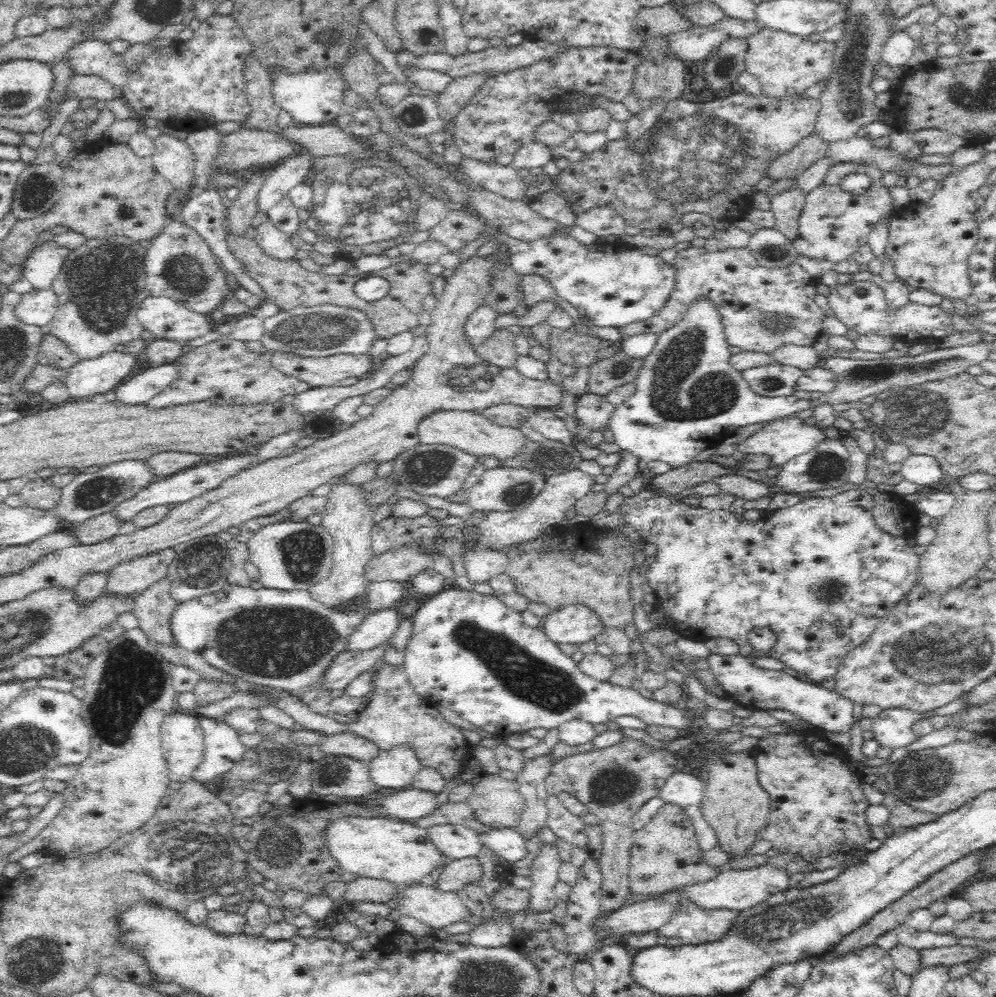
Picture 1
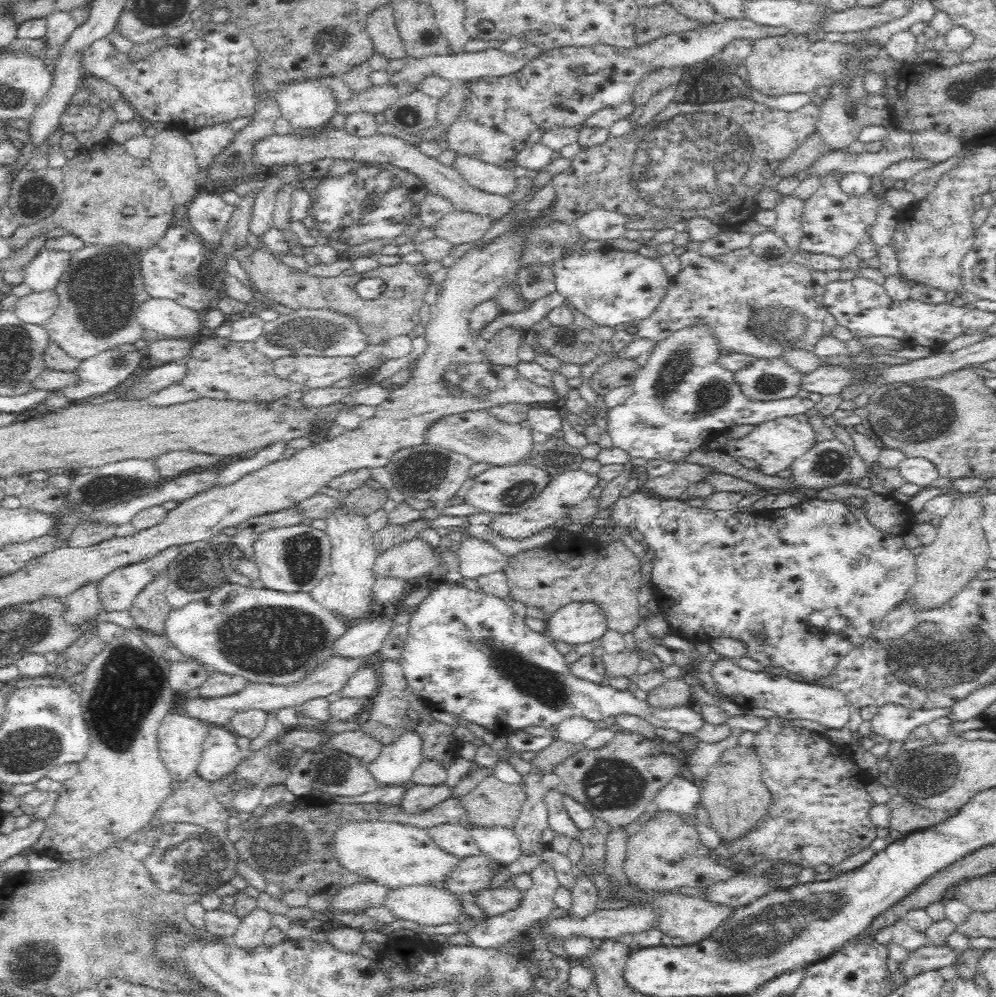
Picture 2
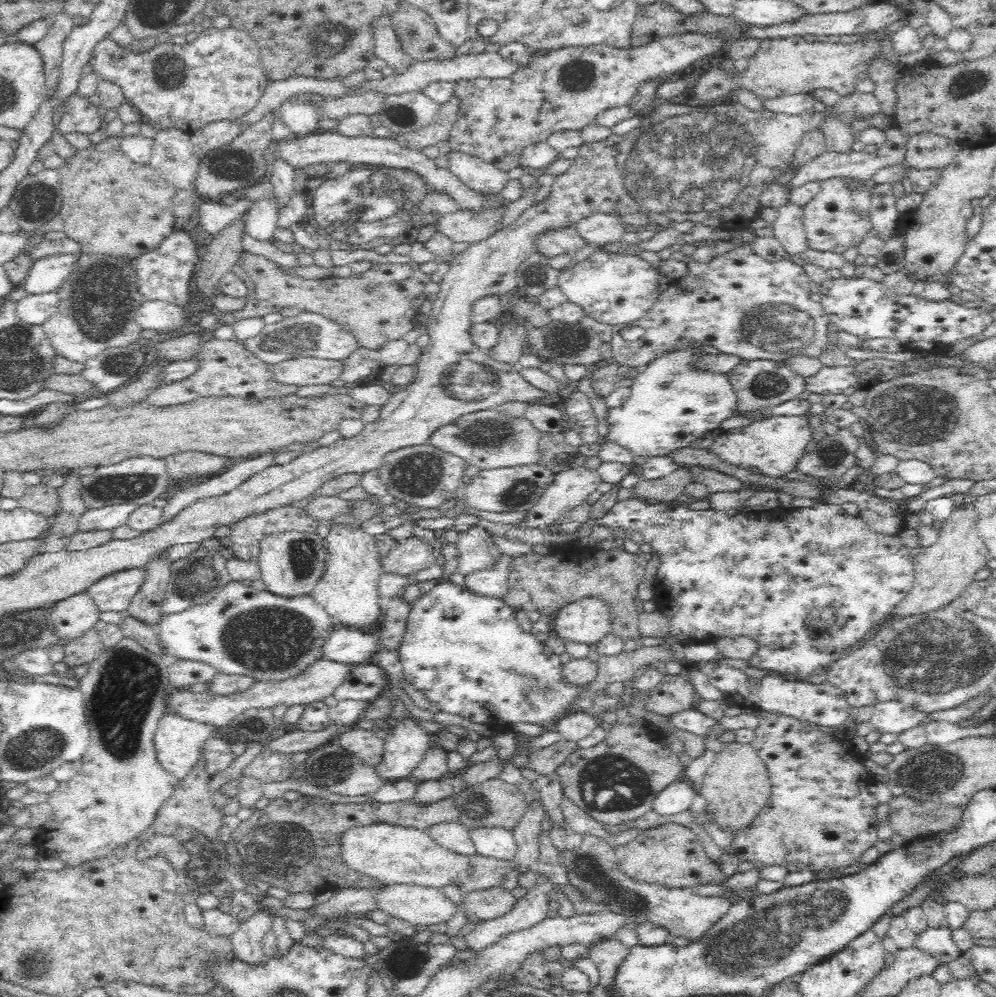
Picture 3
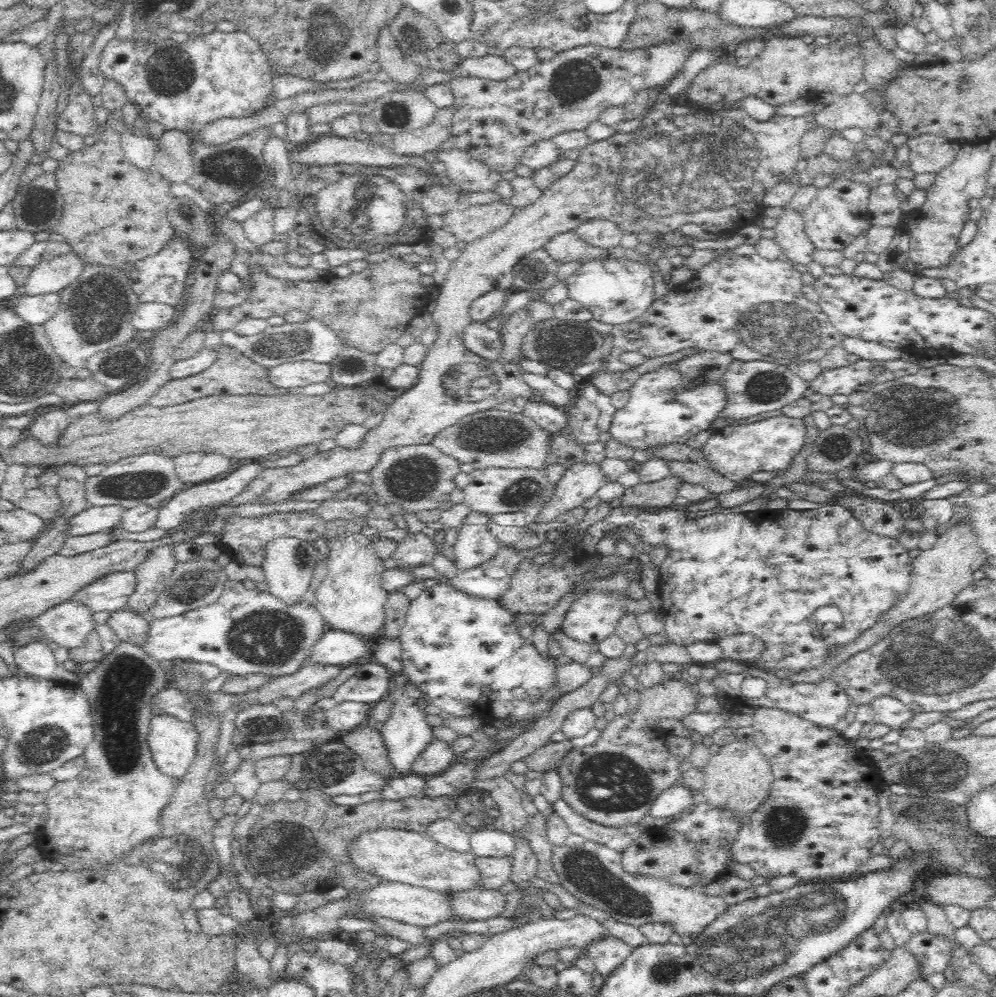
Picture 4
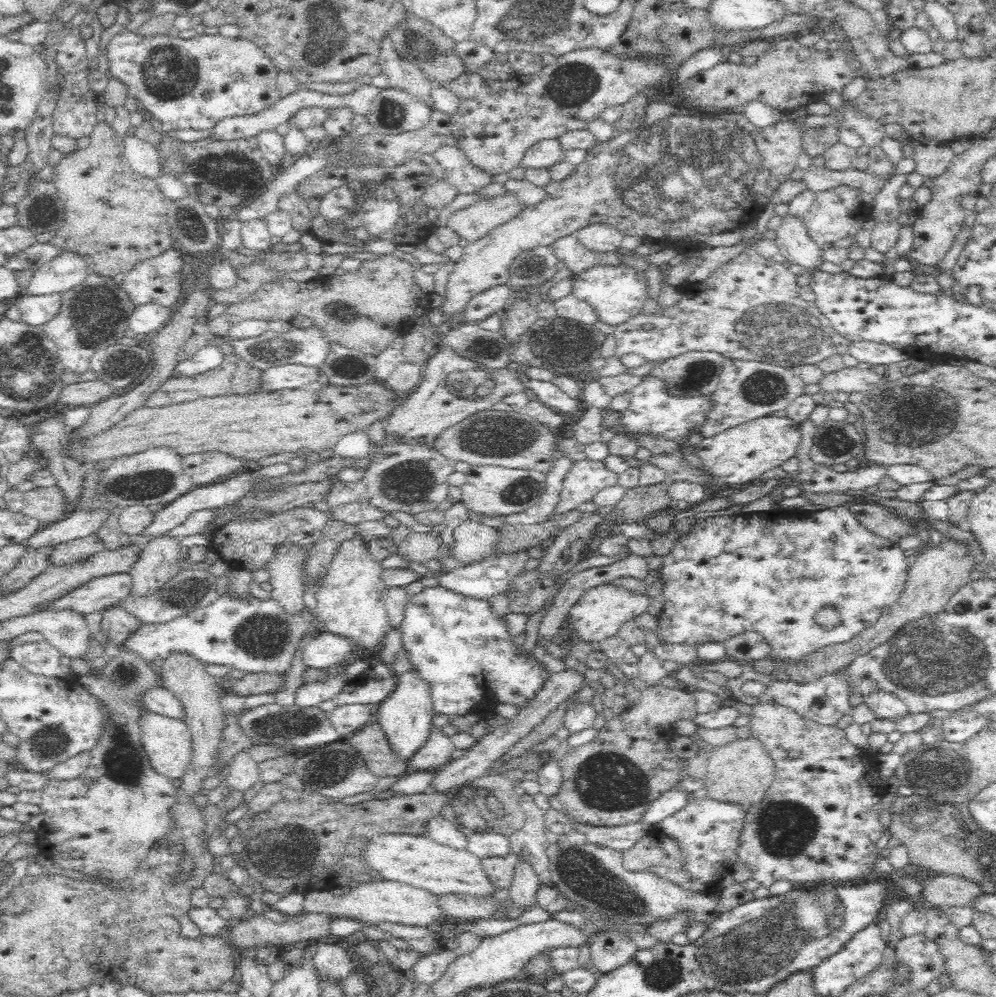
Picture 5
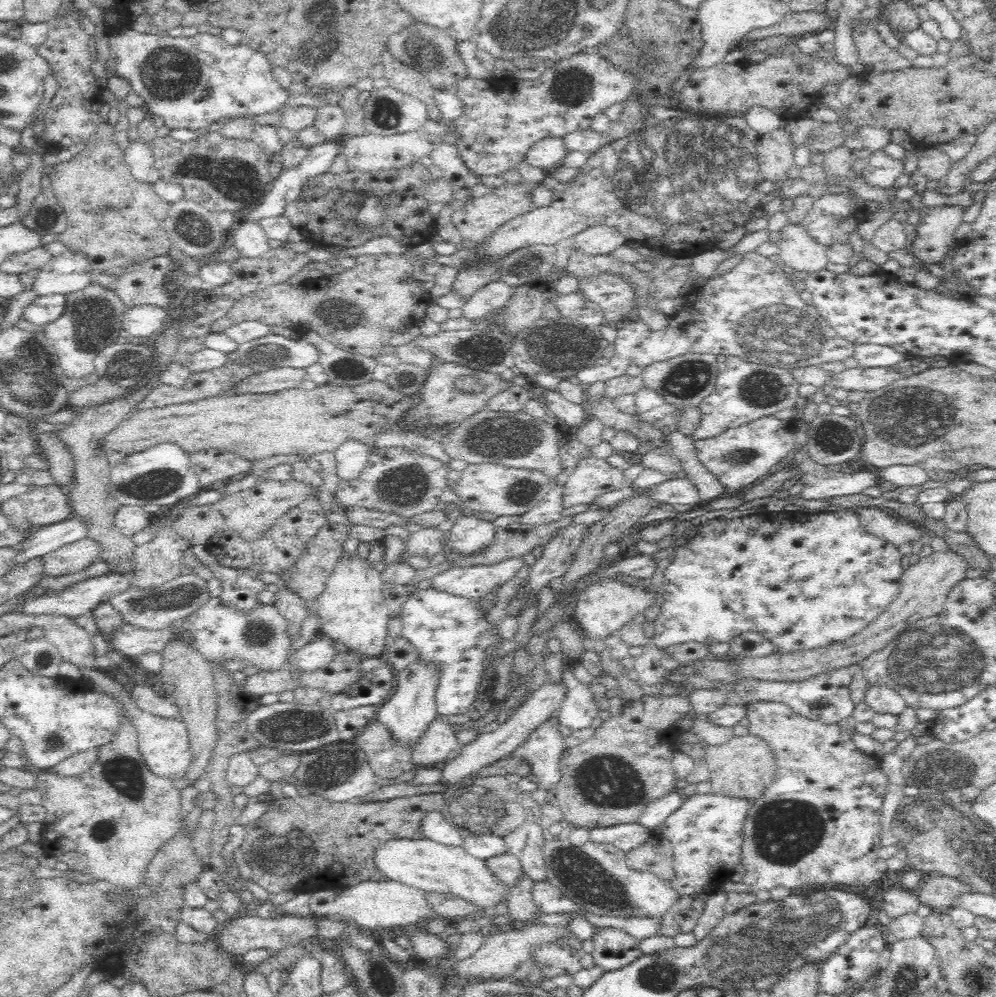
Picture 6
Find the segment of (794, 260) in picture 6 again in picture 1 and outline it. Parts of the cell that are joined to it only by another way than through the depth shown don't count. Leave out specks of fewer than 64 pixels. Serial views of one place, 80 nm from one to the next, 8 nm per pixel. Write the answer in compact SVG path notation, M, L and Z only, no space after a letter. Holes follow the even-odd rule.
M795 185L771 198L771 210L775 216L775 229L792 244L798 236L799 216L804 208L805 196Z

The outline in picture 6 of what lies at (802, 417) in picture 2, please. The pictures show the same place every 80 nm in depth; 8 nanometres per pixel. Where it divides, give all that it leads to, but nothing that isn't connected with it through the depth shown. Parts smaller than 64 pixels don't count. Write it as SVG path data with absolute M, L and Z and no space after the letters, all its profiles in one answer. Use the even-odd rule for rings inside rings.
M762 417L729 428L708 439L697 439L694 442L697 460L703 464L726 491L744 491L770 475L774 465L782 461L794 448L795 423Z

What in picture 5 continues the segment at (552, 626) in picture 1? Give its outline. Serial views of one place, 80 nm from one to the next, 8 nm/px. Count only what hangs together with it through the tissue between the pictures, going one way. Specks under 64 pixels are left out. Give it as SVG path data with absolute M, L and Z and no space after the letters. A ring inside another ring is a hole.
M622 585L596 586L588 590L569 610L565 626L569 635L576 640L599 643L616 635L623 624L632 623L637 616L646 613L651 602L653 602L652 598L646 594L633 594Z

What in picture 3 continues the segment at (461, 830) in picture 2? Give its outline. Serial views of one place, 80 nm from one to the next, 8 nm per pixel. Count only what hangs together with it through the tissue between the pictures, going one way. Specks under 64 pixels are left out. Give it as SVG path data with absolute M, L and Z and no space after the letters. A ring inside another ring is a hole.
M456 821L440 822L426 830L431 837L444 848L471 857L476 855L469 830Z

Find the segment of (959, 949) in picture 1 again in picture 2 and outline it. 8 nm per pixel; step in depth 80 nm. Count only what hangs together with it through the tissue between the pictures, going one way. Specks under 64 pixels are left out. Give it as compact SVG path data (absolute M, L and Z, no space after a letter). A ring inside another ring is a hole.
M925 945L910 951L909 958L904 963L899 963L899 970L907 980L910 980L918 974L938 971L944 966L953 965L961 953L951 948L935 948Z

